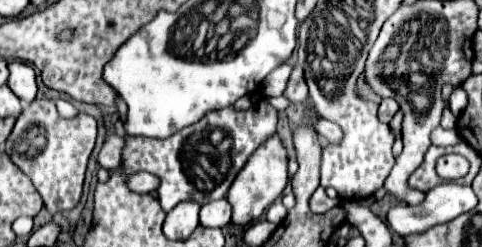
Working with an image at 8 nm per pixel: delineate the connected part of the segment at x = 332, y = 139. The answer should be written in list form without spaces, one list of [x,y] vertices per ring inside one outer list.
[[[320,119],[320,121],[314,123],[314,127],[324,139],[328,139],[328,143],[338,143],[342,139],[342,129],[338,129],[338,125],[334,125],[330,121]]]

